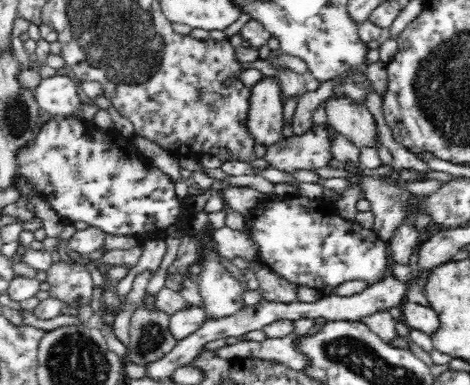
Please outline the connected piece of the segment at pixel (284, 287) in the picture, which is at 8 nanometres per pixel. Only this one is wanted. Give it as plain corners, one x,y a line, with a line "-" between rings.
262,264
261,266
252,266
251,269
258,278
262,298
272,302
285,302
286,304
297,300
296,285
288,282
270,267

